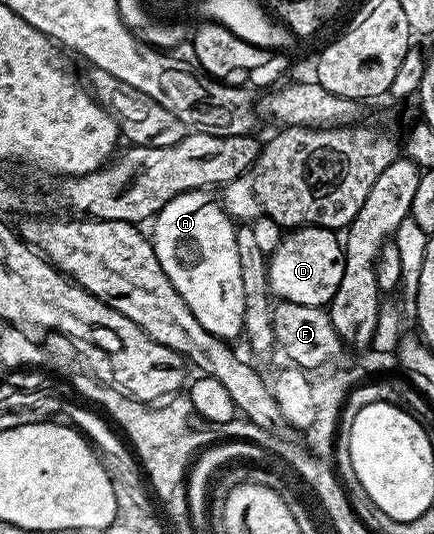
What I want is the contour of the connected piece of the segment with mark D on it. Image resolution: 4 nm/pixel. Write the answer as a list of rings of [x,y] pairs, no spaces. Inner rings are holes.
[[[301,226],[289,229],[281,237],[278,248],[267,259],[267,263],[268,288],[277,299],[327,307],[334,292],[338,292],[338,284],[342,284],[344,247],[333,231],[321,226]]]

